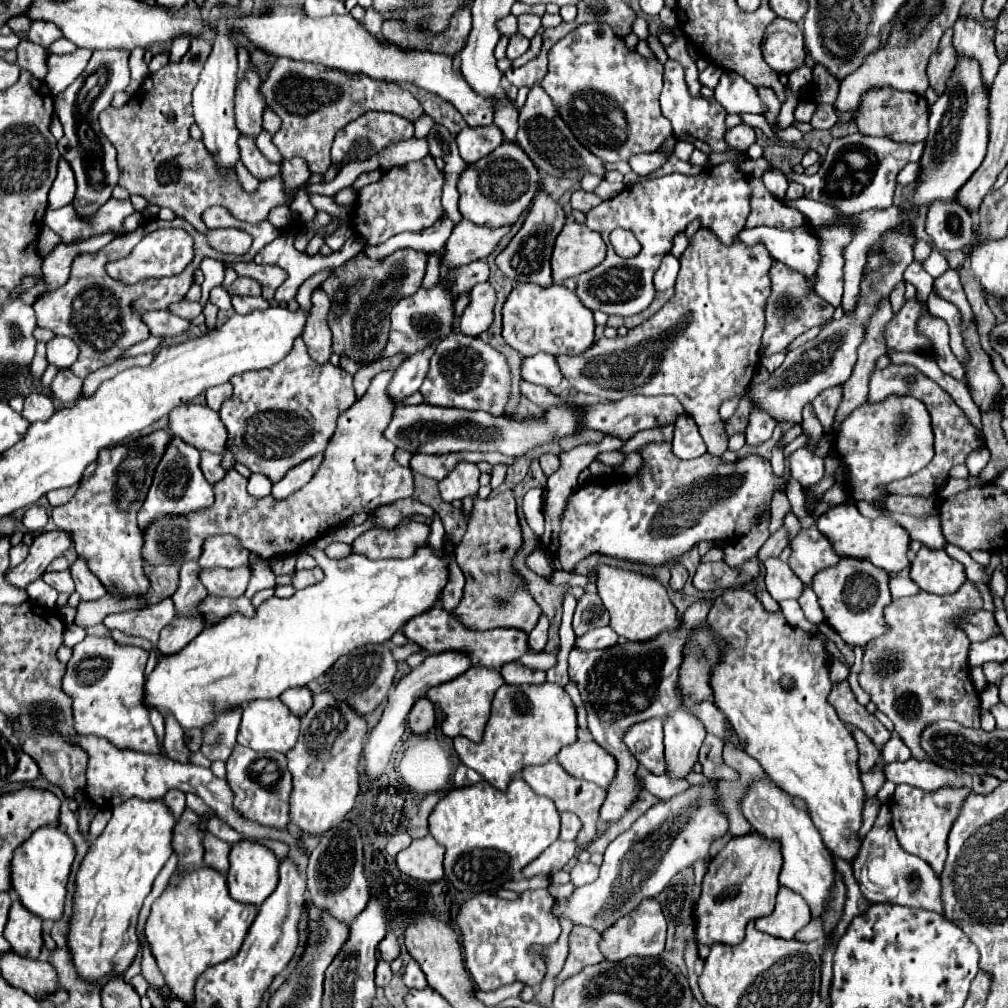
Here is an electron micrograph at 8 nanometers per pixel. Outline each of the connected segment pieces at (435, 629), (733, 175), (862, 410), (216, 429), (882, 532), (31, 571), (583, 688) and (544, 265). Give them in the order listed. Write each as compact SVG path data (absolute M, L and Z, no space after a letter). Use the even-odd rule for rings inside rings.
M434 604L434 608L426 612L426 616L414 616L414 620L410 620L410 624L402 628L402 632L410 642L418 644L428 654L438 654L444 650L458 650L458 652L466 652L472 658L472 664L480 664L488 668L502 668L502 664L514 662L530 650L526 632L516 630L516 628L494 628L486 632L474 632L474 630L464 628L440 604Z
M730 160L712 166L698 176L668 174L654 180L640 180L632 186L626 186L626 190L622 190L618 196L604 200L600 206L592 208L586 214L586 226L602 234L604 242L608 244L608 256L602 264L578 276L576 296L580 302L592 312L600 310L608 316L622 318L636 316L646 310L656 296L652 278L660 266L660 260L670 252L672 238L678 232L686 230L694 218L700 218L704 228L710 228L724 244L730 244L744 228L746 216L750 212L750 184L744 172L738 170L738 162L740 160ZM614 228L630 230L642 246L640 254L630 260L620 258L608 240Z
M888 396L886 400L882 400L882 404L862 404L860 408L856 408L838 428L836 432L836 442L834 442L834 450L840 458L840 462L844 464L844 468L848 468L848 492L852 496L854 502L868 502L872 504L882 516L890 516L890 510L886 510L884 502L888 498L886 486L894 480L912 476L914 472L922 470L926 464L930 464L932 456L934 456L934 434L932 434L932 424L930 424L930 414L926 410L926 406L916 400L914 396Z
M182 404L170 412L168 422L172 434L186 440L186 444L196 446L198 450L224 452L226 428L218 412L206 408L204 404Z
M840 504L840 506L828 508L816 520L816 526L820 528L822 534L828 536L830 544L834 544L834 552L838 552L838 556L870 560L874 566L878 566L890 574L898 574L900 570L908 568L906 552L910 546L910 536L892 518L870 520L870 518L864 518L854 504Z
M40 532L30 546L28 558L18 568L8 570L6 580L16 588L26 588L30 582L38 580L44 574L54 558L66 554L72 542L74 536L70 536L70 532Z
M712 600L694 602L684 612L684 622L676 632L660 634L650 642L620 640L618 644L606 650L570 652L568 672L570 672L570 680L578 682L578 690L588 710L588 728L594 740L610 754L614 754L618 762L616 778L608 786L606 800L600 808L600 820L606 824L618 822L634 806L642 786L642 780L638 776L640 764L638 760L634 760L634 756L630 756L626 744L622 744L622 736L626 734L626 728L630 728L630 724L638 724L650 718L666 718L666 714L672 714L674 708L678 708L680 696L676 690L676 680L682 662L682 646L690 636L690 632L706 622L706 614L710 606Z
M542 188L534 198L532 210L526 216L526 222L522 226L522 230L510 240L508 248L502 250L496 258L498 268L504 272L506 278L510 278L512 282L530 282L530 284L538 284L542 288L548 288L552 284L552 276L550 276L550 254L554 248L554 240L558 236L558 232L562 230L566 222L566 216L560 208L558 202L550 200Z

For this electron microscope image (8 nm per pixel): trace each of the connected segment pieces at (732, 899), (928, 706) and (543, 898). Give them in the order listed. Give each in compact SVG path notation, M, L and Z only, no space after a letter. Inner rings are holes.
M754 830L742 836L730 836L726 846L710 862L702 882L702 894L694 906L698 922L696 942L708 946L716 942L738 944L750 920L768 916L774 910L780 868L782 854L776 840L766 840L766 836Z
M968 580L954 594L936 596L920 590L910 598L892 600L884 610L888 632L870 640L870 644L864 646L862 670L858 674L858 682L862 690L870 694L876 708L892 720L894 730L898 732L902 742L906 742L912 756L918 760L928 758L920 746L920 734L922 734L922 728L926 728L926 724L934 724L942 718L944 720L948 718L968 728L980 728L980 696L972 684L970 666L968 666L970 640L966 632L960 628L960 620L958 620L960 618L958 612L962 612L962 618L966 618L970 616L970 612L978 612L978 608L982 608L982 596L978 588Z
M548 888L524 890L516 900L500 900L492 894L478 894L466 900L456 916L456 926L462 938L466 968L472 980L485 991L496 990L514 980L522 980L528 986L538 986L546 976L546 966L540 956L528 954L530 944L552 944L560 936L560 922L556 916L550 916L550 908L554 908L554 898Z

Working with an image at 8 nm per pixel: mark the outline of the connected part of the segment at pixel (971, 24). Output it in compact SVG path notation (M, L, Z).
M958 18L952 30L954 30L952 44L956 48L956 54L978 62L982 72L982 82L986 84L986 90L988 90L1000 66L1000 60L994 48L996 28L984 26L972 18Z

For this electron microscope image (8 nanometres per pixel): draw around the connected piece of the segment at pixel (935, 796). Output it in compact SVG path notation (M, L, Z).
M898 784L894 796L888 802L892 812L892 828L896 830L900 846L906 848L910 854L926 860L934 868L936 876L940 876L944 868L946 838L966 794L970 794L970 788L940 788L938 792L922 792L920 788Z

